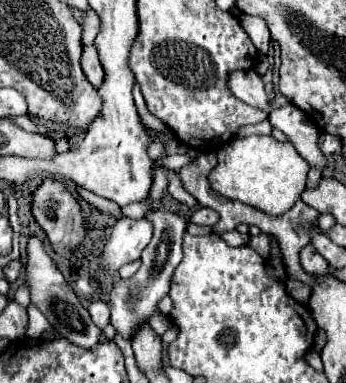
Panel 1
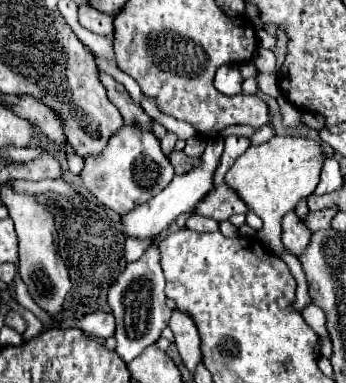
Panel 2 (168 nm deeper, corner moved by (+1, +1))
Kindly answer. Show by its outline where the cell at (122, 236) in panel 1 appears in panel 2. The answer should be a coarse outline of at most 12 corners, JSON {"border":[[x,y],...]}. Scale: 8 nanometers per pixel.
{"border":[[222,139],[202,165],[176,175],[166,189],[122,215],[124,237],[160,235],[212,189]]}

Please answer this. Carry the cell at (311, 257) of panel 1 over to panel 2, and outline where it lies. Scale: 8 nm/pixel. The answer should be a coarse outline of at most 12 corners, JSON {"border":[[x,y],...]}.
{"border":[[294,211],[282,219],[282,243],[300,257],[312,233],[302,229]]}

